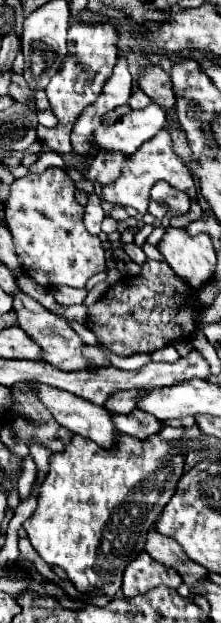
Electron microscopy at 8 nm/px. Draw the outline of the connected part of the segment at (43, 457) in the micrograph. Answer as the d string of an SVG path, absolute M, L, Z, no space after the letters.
M31 444L29 450L31 450L31 456L33 456L35 466L37 466L37 484L41 484L45 474L47 474L47 470L49 470L49 456L51 456L51 452L43 450L41 446L35 446L35 444Z

